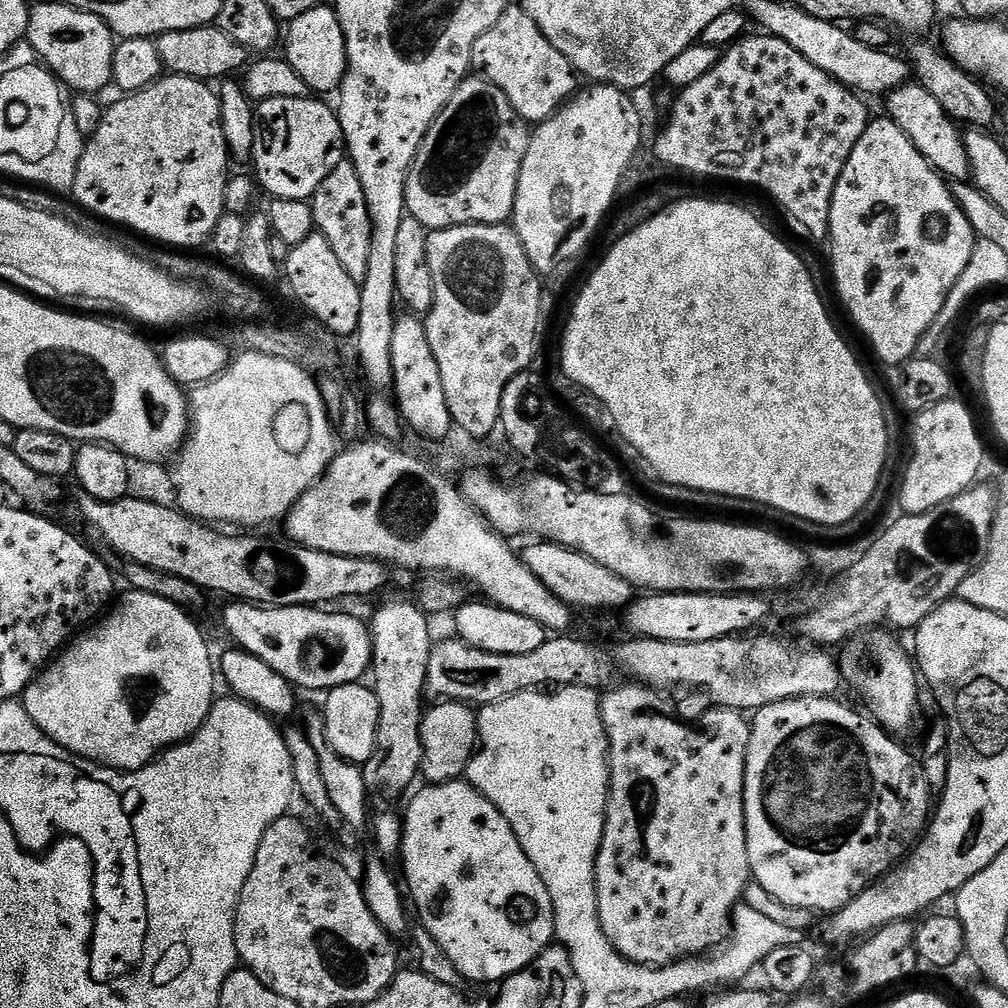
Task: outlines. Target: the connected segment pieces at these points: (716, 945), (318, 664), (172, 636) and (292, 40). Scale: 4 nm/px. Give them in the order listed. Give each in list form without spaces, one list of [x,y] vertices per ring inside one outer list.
[[[639,682],[624,683],[628,684],[622,685],[621,688],[609,687],[600,698],[600,717],[608,735],[608,809],[604,815],[604,833],[596,859],[598,918],[602,922],[606,938],[614,946],[614,950],[622,954],[622,958],[647,968],[670,967],[680,960],[703,957],[719,949],[727,941],[732,929],[732,912],[736,905],[743,901],[744,891],[752,880],[744,813],[744,775],[752,729],[741,713],[719,706],[713,707],[713,712],[708,712],[687,724],[676,713],[675,706],[664,697],[667,695],[663,691],[649,688]]]
[[[232,602],[229,603],[232,604],[229,606],[228,609],[224,612],[224,628],[226,631],[229,632],[230,635],[232,635],[232,640],[237,649],[243,650],[245,652],[249,652],[250,654],[254,654],[254,658],[258,658],[262,662],[266,662],[266,666],[270,666],[270,670],[274,670],[278,674],[282,674],[282,678],[286,678],[288,680],[288,683],[295,686],[297,689],[303,690],[303,688],[309,688],[312,692],[320,692],[323,693],[325,690],[331,690],[333,688],[337,688],[338,686],[342,686],[343,684],[355,684],[357,682],[363,681],[365,679],[366,673],[369,671],[371,662],[372,662],[372,637],[370,635],[370,628],[367,623],[364,624],[362,621],[359,620],[356,616],[347,616],[344,612],[328,612],[332,610],[325,610],[323,607],[320,606],[301,606],[299,608],[269,608],[267,606],[261,606],[259,604],[253,604],[251,602]]]
[[[128,590],[125,593],[120,601],[118,601],[119,599],[115,601],[115,604],[117,603],[116,609],[114,609],[114,604],[114,607],[103,619],[93,623],[87,630],[81,631],[37,675],[36,679],[28,685],[27,690],[22,694],[22,703],[26,714],[30,714],[34,726],[38,726],[38,730],[42,730],[42,734],[46,734],[58,746],[65,748],[67,752],[72,752],[75,756],[82,757],[83,760],[91,760],[94,764],[103,764],[106,768],[114,768],[118,772],[137,772],[139,768],[145,768],[147,764],[152,763],[161,752],[180,744],[183,740],[189,740],[202,726],[202,722],[206,722],[214,703],[214,697],[217,695],[215,692],[216,680],[218,684],[218,672],[214,667],[214,656],[212,660],[212,652],[208,649],[208,644],[204,641],[199,626],[184,613],[187,611],[181,605],[149,592]]]
[[[321,6],[314,10],[306,10],[306,14],[298,14],[298,18],[294,18],[287,25],[283,48],[283,55],[288,64],[294,66],[294,74],[298,74],[298,78],[302,78],[302,82],[306,82],[306,86],[313,93],[335,93],[343,84],[348,69],[348,55],[346,38],[342,34],[342,26],[336,17],[335,8]]]

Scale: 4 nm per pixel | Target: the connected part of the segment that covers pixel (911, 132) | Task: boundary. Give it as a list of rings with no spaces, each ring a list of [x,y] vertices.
[[[909,82],[887,93],[886,100],[888,100],[887,119],[898,125],[906,134],[906,138],[910,138],[910,142],[914,142],[922,158],[926,158],[929,164],[949,181],[964,182],[969,179],[968,155],[964,149],[961,129],[956,121],[946,114],[946,110],[942,110],[940,103],[930,95],[930,90],[915,82]]]

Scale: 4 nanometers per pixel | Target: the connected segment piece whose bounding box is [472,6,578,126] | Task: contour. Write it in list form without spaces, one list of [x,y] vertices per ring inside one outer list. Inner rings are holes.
[[[519,6],[507,8],[502,14],[502,18],[498,18],[498,22],[494,22],[494,26],[490,26],[490,30],[486,30],[486,34],[482,34],[482,38],[478,38],[478,42],[474,42],[472,68],[485,80],[498,86],[498,90],[502,90],[502,94],[506,94],[510,106],[514,106],[516,113],[532,126],[541,124],[543,120],[549,120],[578,91],[576,69],[562,54],[562,50],[554,50],[554,46],[550,46],[546,34],[542,34],[542,30],[538,30],[538,22],[534,22],[534,18],[530,18],[530,14],[526,14],[526,10]]]

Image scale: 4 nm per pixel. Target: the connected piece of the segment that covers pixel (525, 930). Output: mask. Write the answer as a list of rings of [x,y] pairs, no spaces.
[[[464,778],[451,780],[445,784],[428,784],[409,802],[408,809],[402,812],[402,819],[404,821],[402,857],[404,856],[405,880],[403,883],[406,885],[407,895],[410,897],[411,903],[412,900],[416,903],[416,912],[420,915],[419,923],[431,934],[434,942],[438,942],[438,946],[442,946],[442,950],[446,950],[450,962],[454,962],[454,966],[464,975],[465,981],[496,980],[495,982],[503,982],[513,976],[515,972],[521,972],[527,964],[533,964],[550,947],[556,935],[556,915],[550,898],[550,890],[546,886],[546,882],[542,882],[538,870],[534,870],[534,862],[530,862],[530,858],[526,858],[526,850],[522,850],[522,842],[518,842],[510,822],[506,822],[506,818],[502,818],[498,806],[494,806],[494,802],[487,800],[476,787]]]

